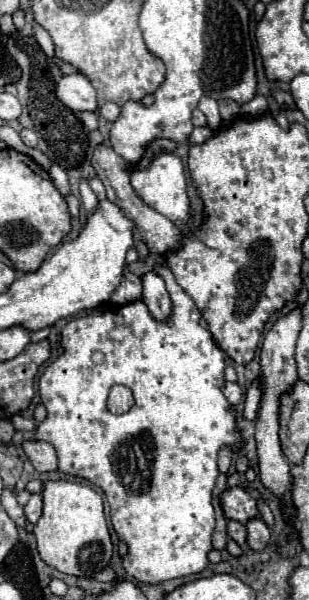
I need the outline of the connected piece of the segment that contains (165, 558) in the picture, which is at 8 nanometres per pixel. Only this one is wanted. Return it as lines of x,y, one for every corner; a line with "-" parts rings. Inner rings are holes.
157,266
157,272
165,280
173,302
173,314
167,322
155,322
147,306
137,300
125,306
97,308
63,328
61,346
65,352
47,366
39,380
39,394
47,408
47,418
35,430
35,440
49,442
57,450
59,472
89,480
105,492
111,506
111,524
129,546
123,568
143,584
159,584
197,574
209,564
205,560
215,528
211,490
219,474
217,450
221,446
235,448
241,444
239,430
235,430
235,416
221,392
221,384
225,382
223,352
215,346
209,330
199,324
201,312
177,284
171,270
-
115,384
127,386
135,398
135,406
121,416
107,410
107,394

